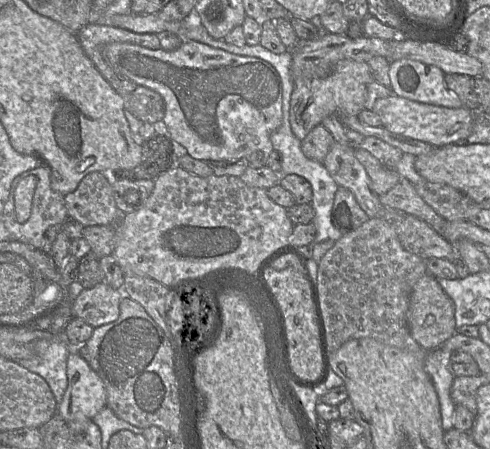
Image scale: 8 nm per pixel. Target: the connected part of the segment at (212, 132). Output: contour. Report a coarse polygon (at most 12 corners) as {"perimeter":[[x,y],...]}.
{"perimeter":[[192,40],[103,46],[163,97],[203,161],[266,166],[283,117],[270,63]]}

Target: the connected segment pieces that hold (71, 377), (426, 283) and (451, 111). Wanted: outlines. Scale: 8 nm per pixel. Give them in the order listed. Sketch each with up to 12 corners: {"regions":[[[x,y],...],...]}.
{"regions":[[[70,348],[57,414],[88,420],[107,405],[99,375]],[[431,274],[414,284],[406,320],[426,351],[456,333],[454,303]],[[396,94],[372,109],[382,127],[433,147],[464,143],[474,113]]]}

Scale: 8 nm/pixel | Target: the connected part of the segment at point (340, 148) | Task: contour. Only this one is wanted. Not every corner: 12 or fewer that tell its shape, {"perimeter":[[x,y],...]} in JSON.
{"perimeter":[[334,142],[323,165],[369,218],[383,207],[349,145]]}

